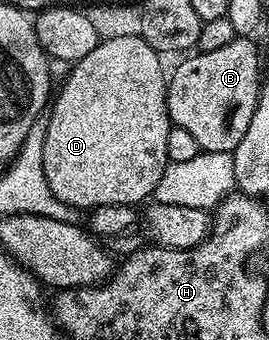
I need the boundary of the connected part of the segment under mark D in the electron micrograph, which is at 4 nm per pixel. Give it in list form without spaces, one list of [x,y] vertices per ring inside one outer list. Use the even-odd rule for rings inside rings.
[[[139,34],[116,35],[113,39],[97,42],[96,47],[86,57],[76,60],[72,71],[68,75],[68,80],[64,84],[59,84],[54,98],[50,103],[50,114],[48,118],[48,128],[45,137],[44,169],[46,181],[52,190],[54,197],[58,201],[64,202],[70,207],[77,209],[95,209],[97,207],[126,207],[129,205],[143,204],[155,192],[158,181],[162,181],[162,173],[169,165],[168,154],[166,153],[166,133],[170,126],[168,117],[168,79],[164,67],[160,64],[161,56],[156,48],[150,46],[146,40],[141,39]]]

